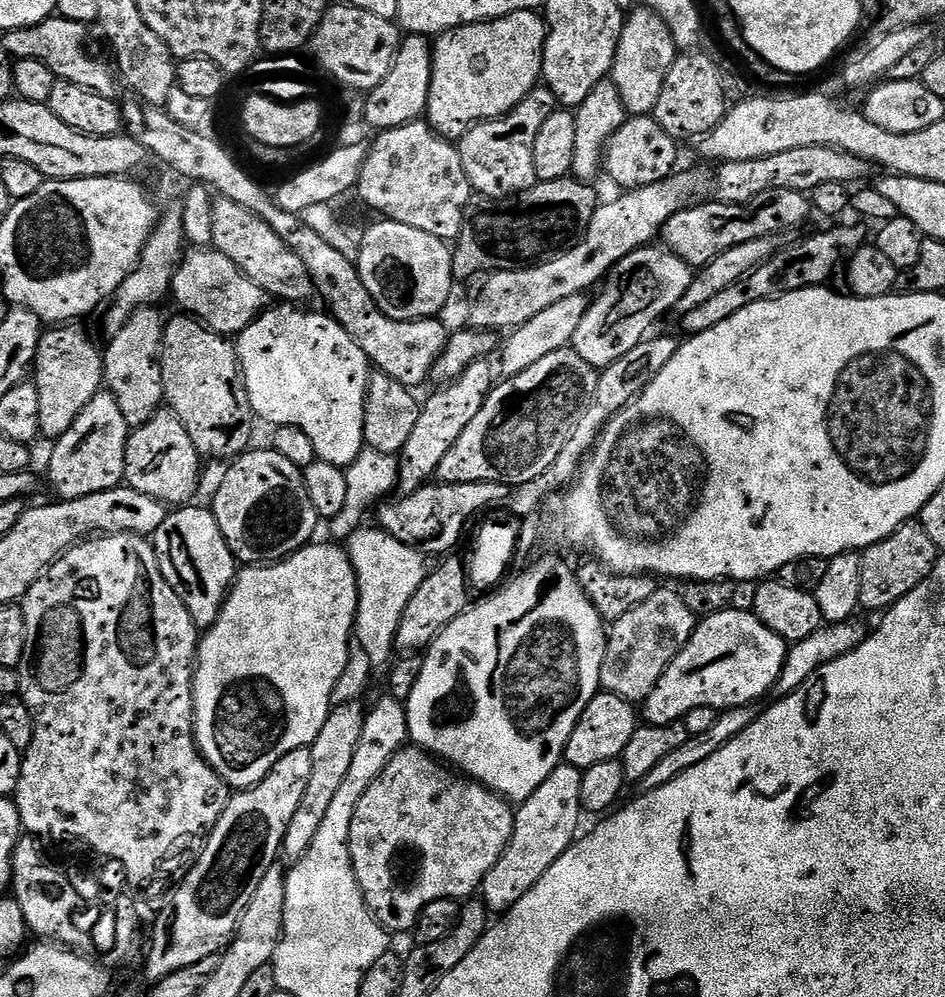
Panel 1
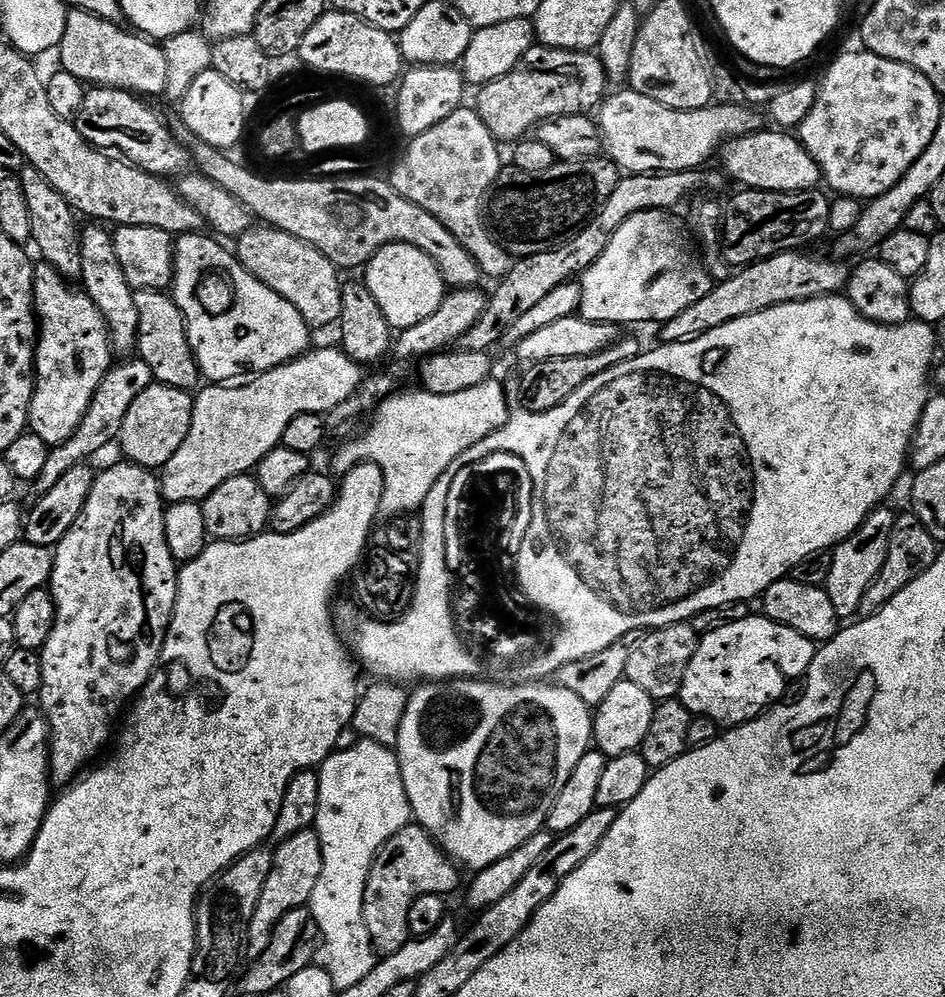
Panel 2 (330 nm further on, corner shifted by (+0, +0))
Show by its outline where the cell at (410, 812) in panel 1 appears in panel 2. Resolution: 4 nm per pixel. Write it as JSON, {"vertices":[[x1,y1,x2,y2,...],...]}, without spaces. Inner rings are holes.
{"vertices":[[413,822,407,824,394,838,390,838,380,848,380,853,372,861,372,869,366,882,364,895,364,921,366,930,372,939,372,946,381,957,394,954,394,950,402,950,404,943,410,939,408,931,408,911,418,897,426,894,438,894,447,897,460,884,461,869,444,853,443,848,433,840,425,828]]}

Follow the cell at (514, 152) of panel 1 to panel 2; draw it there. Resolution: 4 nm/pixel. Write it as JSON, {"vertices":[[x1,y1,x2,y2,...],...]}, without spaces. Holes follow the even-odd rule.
{"vertices":[[533,46,520,59,514,71,477,91,480,93,476,96,474,107,495,140,519,142,543,120,554,120,558,116,583,116,599,109,609,88,608,75,595,51,571,52]]}

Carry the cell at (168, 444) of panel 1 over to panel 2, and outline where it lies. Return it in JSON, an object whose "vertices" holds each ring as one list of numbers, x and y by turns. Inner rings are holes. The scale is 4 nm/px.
{"vertices":[[153,382,149,388,142,390,142,394,138,394,138,398,134,398,130,410,126,410,126,422,122,422,118,445,120,444,121,450,124,451,123,459,149,470,164,469,170,462,170,458,174,458,174,454,178,454,182,442,186,442,186,434,190,434,193,403,193,393,183,388]]}

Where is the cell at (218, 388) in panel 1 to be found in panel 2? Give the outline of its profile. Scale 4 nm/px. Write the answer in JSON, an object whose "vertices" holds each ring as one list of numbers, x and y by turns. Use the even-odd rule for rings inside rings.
{"vertices":[[147,288,136,292,134,307,138,309,138,356,150,366,153,381,185,390,195,389,202,380,200,367,188,341,184,315,175,300,167,291]]}

